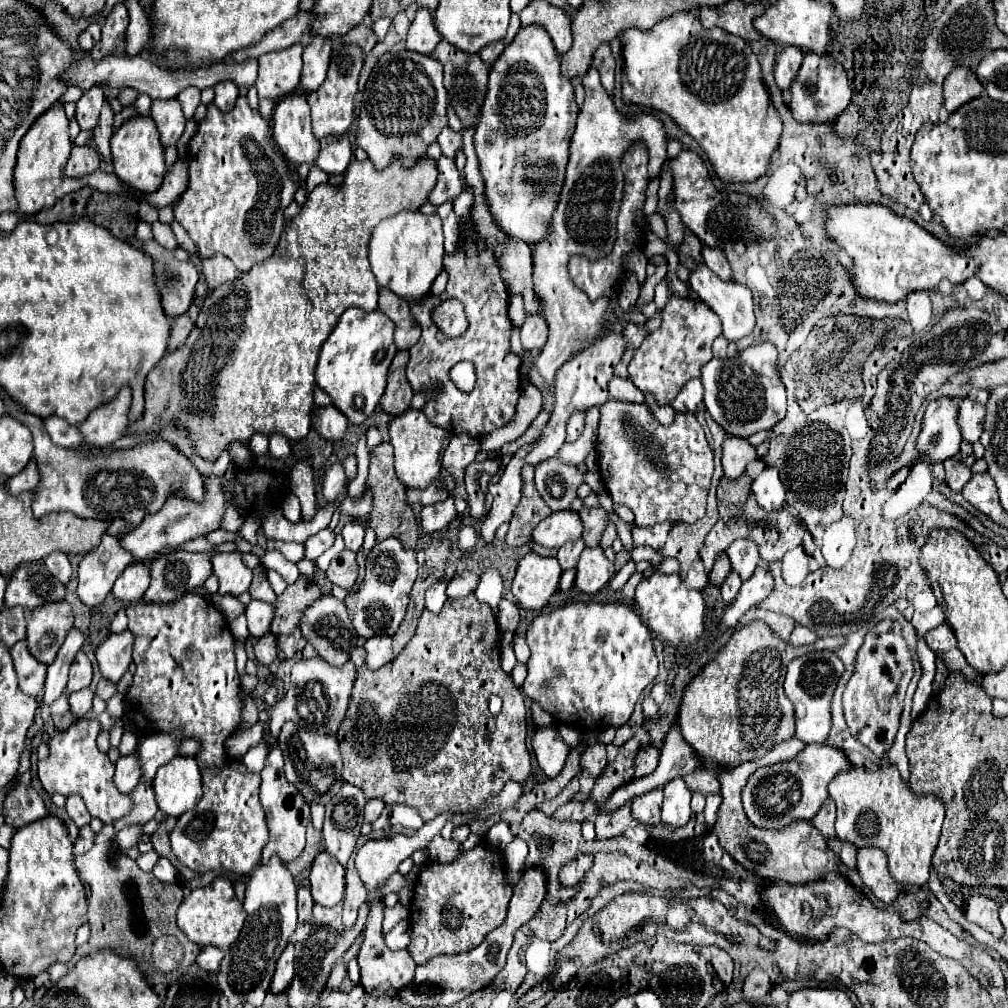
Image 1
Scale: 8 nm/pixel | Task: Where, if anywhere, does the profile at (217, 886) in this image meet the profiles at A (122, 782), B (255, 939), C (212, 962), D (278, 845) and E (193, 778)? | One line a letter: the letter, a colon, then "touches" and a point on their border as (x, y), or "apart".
A: apart
B: touches (241, 927)
C: touches (213, 946)
D: apart
E: apart

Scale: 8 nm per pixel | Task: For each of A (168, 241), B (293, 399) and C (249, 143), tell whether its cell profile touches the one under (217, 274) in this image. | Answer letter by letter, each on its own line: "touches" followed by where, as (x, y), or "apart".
A: apart
B: touches (224, 284)
C: touches (224, 257)

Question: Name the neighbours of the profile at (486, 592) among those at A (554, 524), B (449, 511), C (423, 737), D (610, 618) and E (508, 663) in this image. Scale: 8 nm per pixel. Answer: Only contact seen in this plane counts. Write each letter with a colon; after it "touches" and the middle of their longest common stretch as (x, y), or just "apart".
A: apart
B: apart
C: touches (483, 602)
D: apart
E: apart

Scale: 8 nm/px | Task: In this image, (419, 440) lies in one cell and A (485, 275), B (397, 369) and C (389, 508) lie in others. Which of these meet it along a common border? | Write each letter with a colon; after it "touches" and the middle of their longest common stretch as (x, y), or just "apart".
A: touches (433, 423)
B: touches (402, 414)
C: touches (394, 468)

